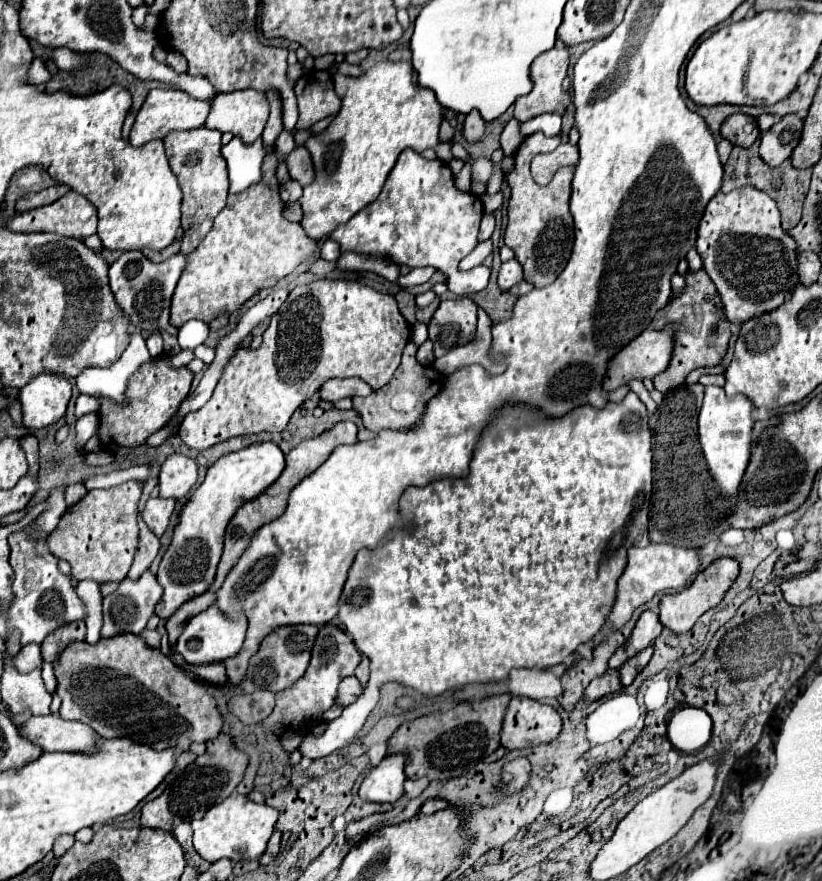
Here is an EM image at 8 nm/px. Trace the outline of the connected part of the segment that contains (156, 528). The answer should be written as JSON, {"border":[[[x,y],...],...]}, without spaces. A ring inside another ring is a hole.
{"border":[[[157,497],[157,499],[149,499],[147,505],[145,505],[145,511],[143,511],[143,519],[145,523],[149,525],[149,529],[161,537],[169,525],[169,517],[173,513],[173,507],[175,507],[175,499],[163,499],[163,497]]]}

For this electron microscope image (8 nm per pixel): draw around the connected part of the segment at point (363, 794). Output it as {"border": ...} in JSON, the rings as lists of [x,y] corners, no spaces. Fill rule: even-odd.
{"border":[[[387,755],[367,773],[359,797],[375,803],[393,803],[403,795],[405,779],[405,755]]]}

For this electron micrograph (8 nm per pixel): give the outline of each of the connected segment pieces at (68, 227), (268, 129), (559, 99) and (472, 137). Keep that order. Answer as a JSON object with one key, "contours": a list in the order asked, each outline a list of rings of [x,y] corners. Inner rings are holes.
{"contours":[[[[69,191],[65,197],[57,199],[51,205],[45,205],[45,207],[39,207],[39,209],[33,209],[33,211],[25,211],[25,213],[15,213],[13,217],[9,217],[5,221],[5,227],[9,231],[15,231],[15,233],[47,231],[47,233],[59,233],[63,237],[85,239],[85,237],[97,233],[97,209],[83,195],[79,195],[75,191]]],[[[267,91],[267,99],[271,103],[271,115],[269,115],[269,121],[265,125],[265,131],[263,131],[263,141],[267,145],[273,145],[277,135],[283,131],[283,125],[281,125],[281,97],[277,91]]],[[[553,47],[545,55],[539,55],[531,67],[533,91],[519,97],[515,107],[515,119],[529,121],[541,113],[559,113],[569,107],[571,97],[563,91],[561,83],[567,77],[569,53],[567,47]]],[[[471,111],[463,121],[463,137],[467,143],[477,143],[485,137],[485,121],[479,111]]]]}

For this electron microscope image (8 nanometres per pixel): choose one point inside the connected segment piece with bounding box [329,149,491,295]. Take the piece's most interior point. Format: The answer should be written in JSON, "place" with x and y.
{"place":[421,218]}

